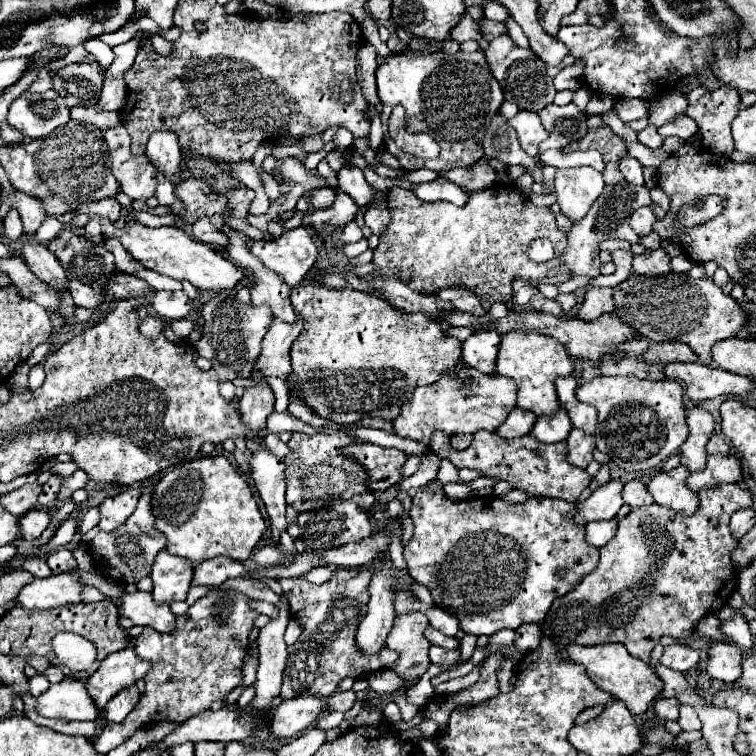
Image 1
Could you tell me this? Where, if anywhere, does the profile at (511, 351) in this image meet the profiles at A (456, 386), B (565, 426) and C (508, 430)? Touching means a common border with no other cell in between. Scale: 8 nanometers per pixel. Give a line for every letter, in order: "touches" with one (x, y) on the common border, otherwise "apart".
A: touches (513, 381)
B: touches (549, 415)
C: touches (527, 410)

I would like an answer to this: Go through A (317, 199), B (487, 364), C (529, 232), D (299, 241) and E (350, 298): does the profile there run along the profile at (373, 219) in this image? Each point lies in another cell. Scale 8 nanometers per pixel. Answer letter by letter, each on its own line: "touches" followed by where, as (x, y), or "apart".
A: apart
B: apart
C: touches (389, 220)
D: apart
E: apart

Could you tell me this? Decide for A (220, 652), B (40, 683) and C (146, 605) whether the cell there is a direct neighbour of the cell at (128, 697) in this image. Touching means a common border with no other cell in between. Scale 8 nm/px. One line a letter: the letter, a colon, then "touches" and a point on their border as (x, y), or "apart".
A: touches (126, 715)
B: apart
C: apart

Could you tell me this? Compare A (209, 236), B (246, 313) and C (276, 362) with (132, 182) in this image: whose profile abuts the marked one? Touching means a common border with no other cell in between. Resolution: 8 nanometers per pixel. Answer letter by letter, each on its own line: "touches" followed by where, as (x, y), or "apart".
A: apart
B: apart
C: apart

